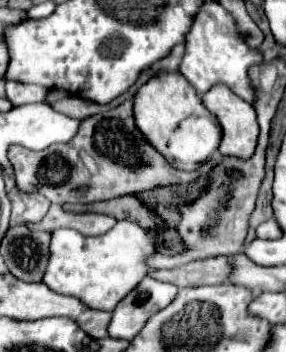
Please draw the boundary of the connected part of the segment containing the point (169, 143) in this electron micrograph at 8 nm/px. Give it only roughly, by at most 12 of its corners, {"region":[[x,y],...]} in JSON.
{"region":[[179,72],[141,86],[139,130],[179,170],[219,148],[221,126]]}

